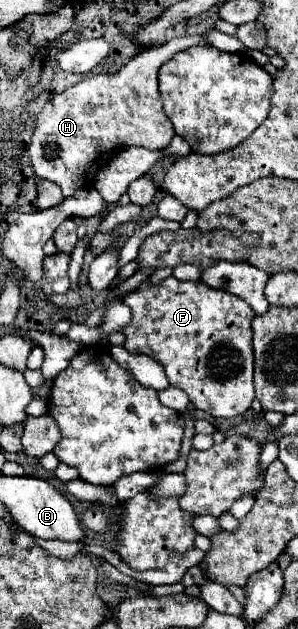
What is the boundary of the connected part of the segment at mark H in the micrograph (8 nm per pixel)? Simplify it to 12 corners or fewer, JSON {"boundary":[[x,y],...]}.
{"boundary":[[171,37],[91,75],[37,115],[37,177],[73,195],[127,147],[175,131],[157,71],[207,43]]}

